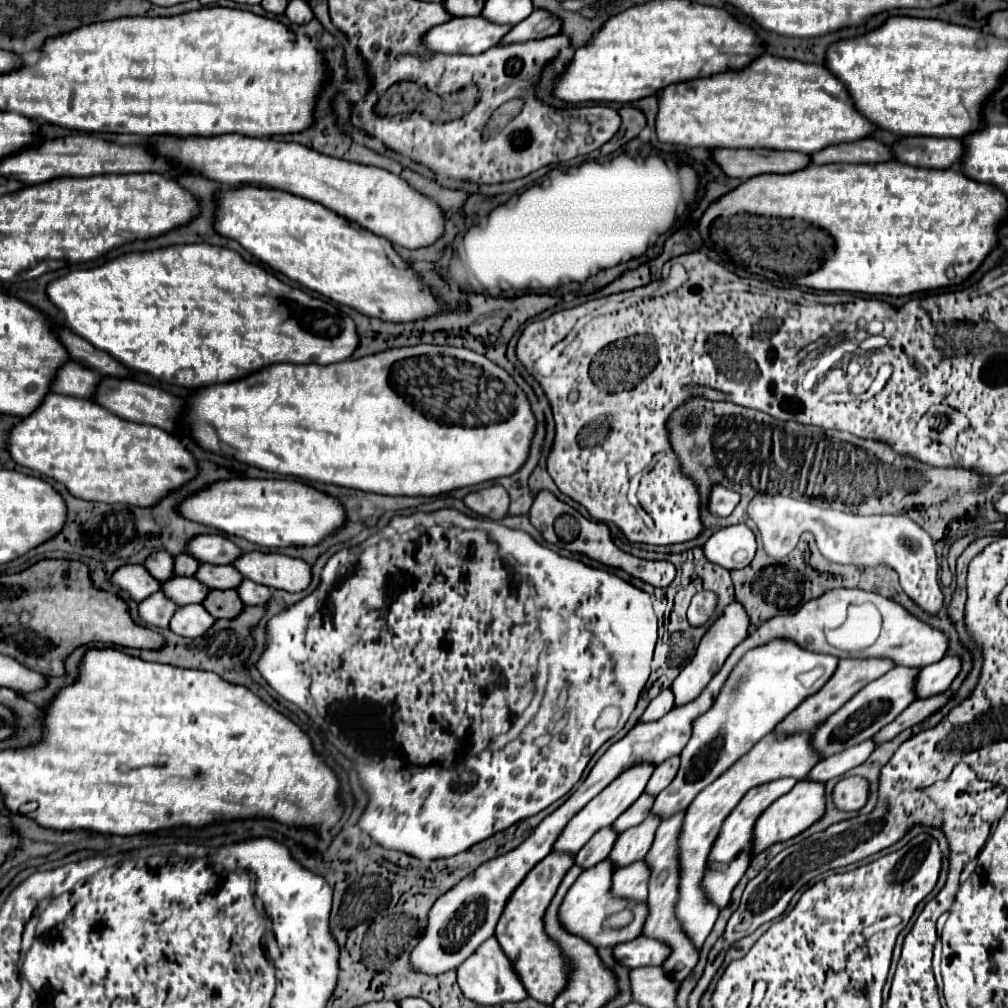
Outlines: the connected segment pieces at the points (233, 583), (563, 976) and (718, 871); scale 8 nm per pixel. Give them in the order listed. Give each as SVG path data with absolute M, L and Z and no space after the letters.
M200 563L194 577L200 579L210 589L236 589L238 583L242 581L242 575L232 565L214 567L210 563Z
M550 853L546 859L542 859L510 895L510 899L502 911L502 917L496 925L496 935L494 935L498 939L502 951L506 953L506 957L514 963L514 969L520 977L524 989L528 991L528 995L546 1005L550 1005L554 1001L554 997L562 991L562 987L566 985L568 963L562 957L560 947L544 935L542 915L544 915L550 899L554 897L554 891L558 889L562 875L566 875L570 865L574 865L574 857L564 855L564 853L554 853L554 855Z
M782 777L782 779L774 779L770 783L764 783L764 785L758 785L754 789L750 789L744 797L742 797L742 803L738 803L732 813L724 819L722 827L720 827L720 833L710 849L710 855L708 855L708 863L706 863L706 871L702 875L702 883L700 883L700 889L704 893L706 899L710 899L712 905L716 905L718 909L724 909L730 901L730 895L732 895L732 889L738 885L738 881L742 879L744 871L748 869L748 863L750 863L750 841L752 841L752 827L754 827L754 821L758 819L758 815L762 815L762 811L772 803L776 801L778 797L782 797L784 793L788 793L798 781L792 779L792 777Z

